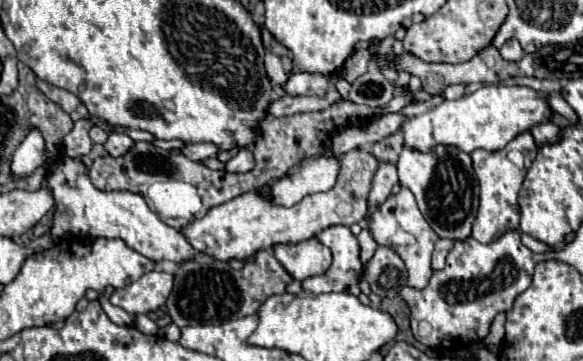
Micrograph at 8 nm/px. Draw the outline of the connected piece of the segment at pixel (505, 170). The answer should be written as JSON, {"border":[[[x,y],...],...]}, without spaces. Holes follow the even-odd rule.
{"border":[[[521,132],[517,134],[505,148],[495,150],[495,152],[487,152],[487,150],[475,150],[471,152],[471,160],[473,160],[473,170],[479,178],[479,186],[481,186],[481,202],[479,202],[479,212],[477,212],[477,220],[473,224],[473,238],[479,240],[481,244],[489,244],[495,238],[499,238],[501,234],[509,232],[509,230],[517,230],[519,228],[519,190],[521,184],[525,180],[525,174],[529,170],[529,164],[533,162],[537,154],[537,144],[531,136],[531,132]],[[511,150],[519,150],[525,156],[525,164],[523,168],[515,166],[507,154]]]}

